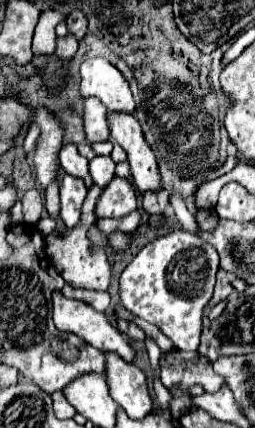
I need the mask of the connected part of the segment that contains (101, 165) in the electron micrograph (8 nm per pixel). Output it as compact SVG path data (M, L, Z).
M97 155L89 161L89 173L93 177L93 183L105 187L107 181L115 177L115 161L109 155Z

